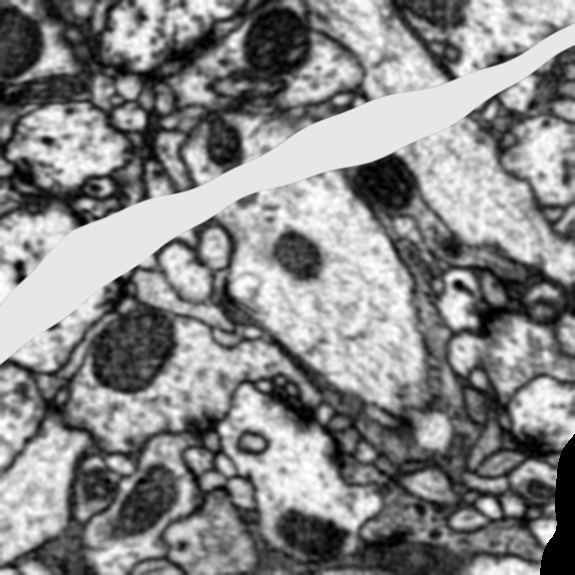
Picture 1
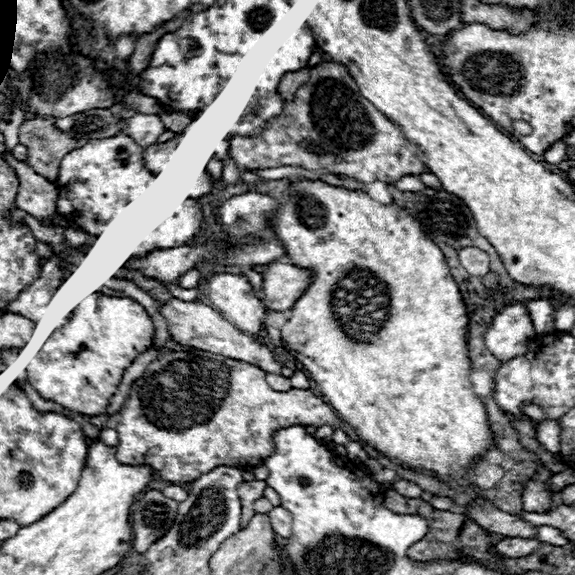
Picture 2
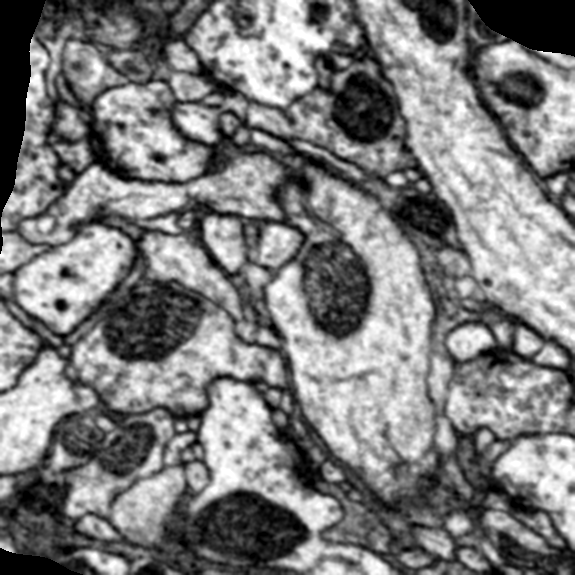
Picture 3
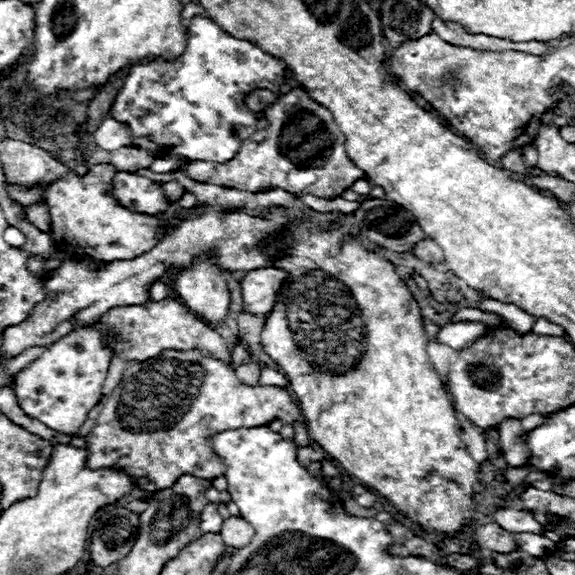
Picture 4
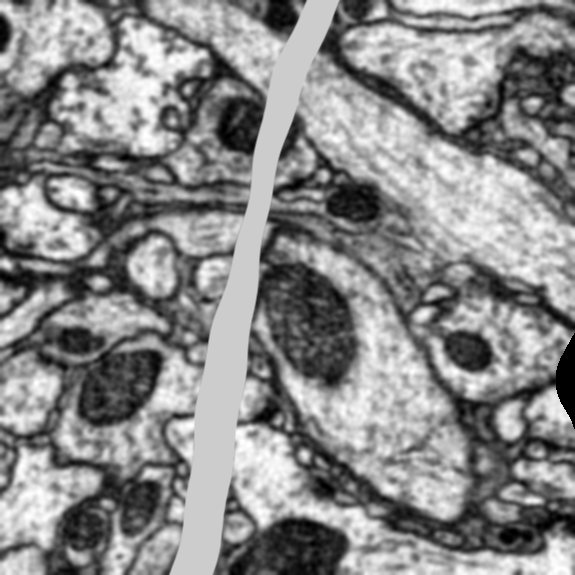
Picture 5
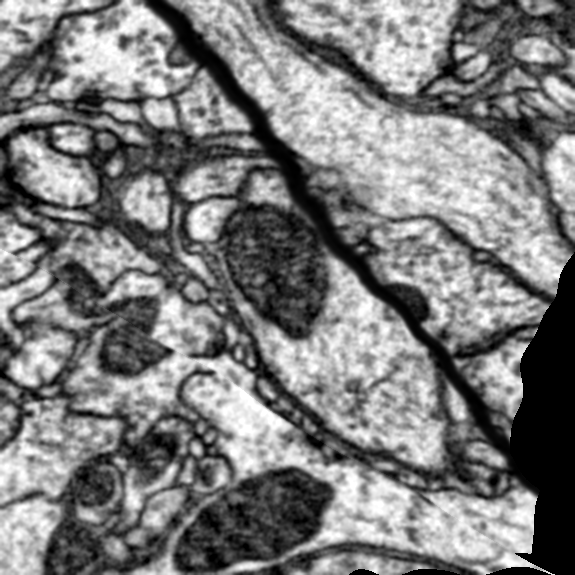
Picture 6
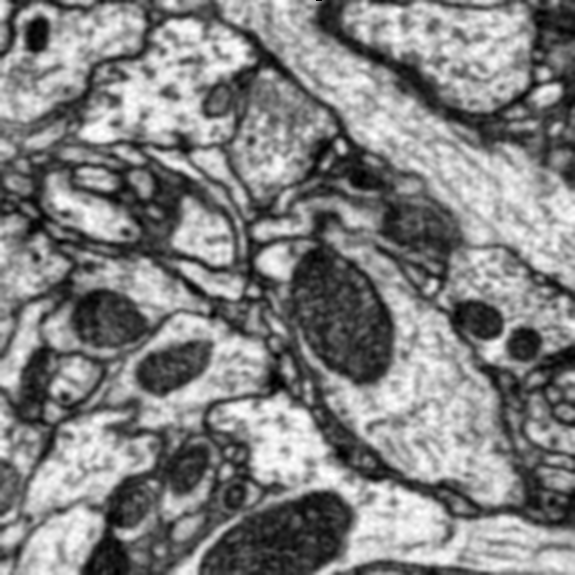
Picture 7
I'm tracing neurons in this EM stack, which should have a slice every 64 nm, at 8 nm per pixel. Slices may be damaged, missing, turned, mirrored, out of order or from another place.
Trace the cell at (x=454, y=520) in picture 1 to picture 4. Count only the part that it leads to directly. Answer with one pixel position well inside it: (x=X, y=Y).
(x=461, y=562)

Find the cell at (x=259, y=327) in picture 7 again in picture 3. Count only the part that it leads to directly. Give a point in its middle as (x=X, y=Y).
(x=247, y=333)

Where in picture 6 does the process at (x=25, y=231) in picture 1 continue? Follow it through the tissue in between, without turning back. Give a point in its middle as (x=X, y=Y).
(x=45, y=354)

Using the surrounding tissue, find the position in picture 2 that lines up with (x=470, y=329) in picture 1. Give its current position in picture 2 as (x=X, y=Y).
(x=518, y=361)

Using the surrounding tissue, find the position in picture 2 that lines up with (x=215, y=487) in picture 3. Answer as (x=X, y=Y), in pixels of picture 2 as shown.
(x=299, y=527)

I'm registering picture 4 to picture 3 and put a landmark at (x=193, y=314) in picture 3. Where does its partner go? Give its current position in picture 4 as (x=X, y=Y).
(x=191, y=379)

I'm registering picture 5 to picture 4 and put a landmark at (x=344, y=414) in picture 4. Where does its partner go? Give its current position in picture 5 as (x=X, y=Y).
(x=330, y=402)

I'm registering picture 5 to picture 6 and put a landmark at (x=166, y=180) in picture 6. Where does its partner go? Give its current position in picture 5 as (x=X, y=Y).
(x=172, y=235)

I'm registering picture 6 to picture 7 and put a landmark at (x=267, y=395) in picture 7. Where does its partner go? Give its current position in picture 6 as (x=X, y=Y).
(x=214, y=352)

